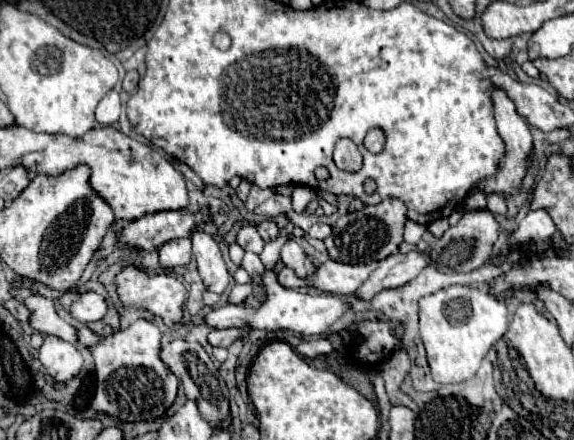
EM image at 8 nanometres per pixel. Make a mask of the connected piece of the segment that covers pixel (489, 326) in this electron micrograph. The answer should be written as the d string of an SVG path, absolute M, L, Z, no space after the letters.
M453 285L419 301L419 331L427 351L431 375L437 383L461 383L473 377L487 351L503 337L509 325L505 303L489 291Z

